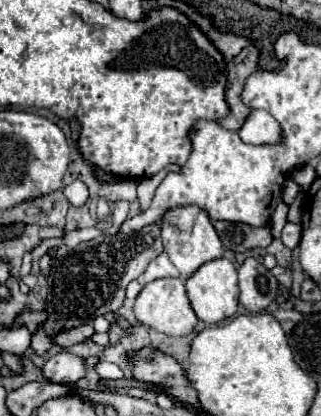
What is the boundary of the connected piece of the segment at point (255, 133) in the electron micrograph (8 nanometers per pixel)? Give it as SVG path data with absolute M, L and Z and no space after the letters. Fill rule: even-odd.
M255 109L239 129L239 137L243 143L251 143L251 145L277 143L281 139L281 127L267 111Z

